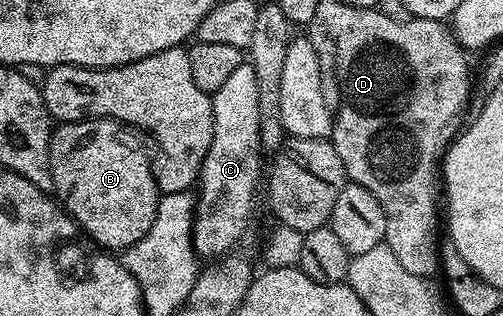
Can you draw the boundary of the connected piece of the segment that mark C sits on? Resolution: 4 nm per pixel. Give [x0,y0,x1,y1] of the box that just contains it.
[193,62,263,258]

